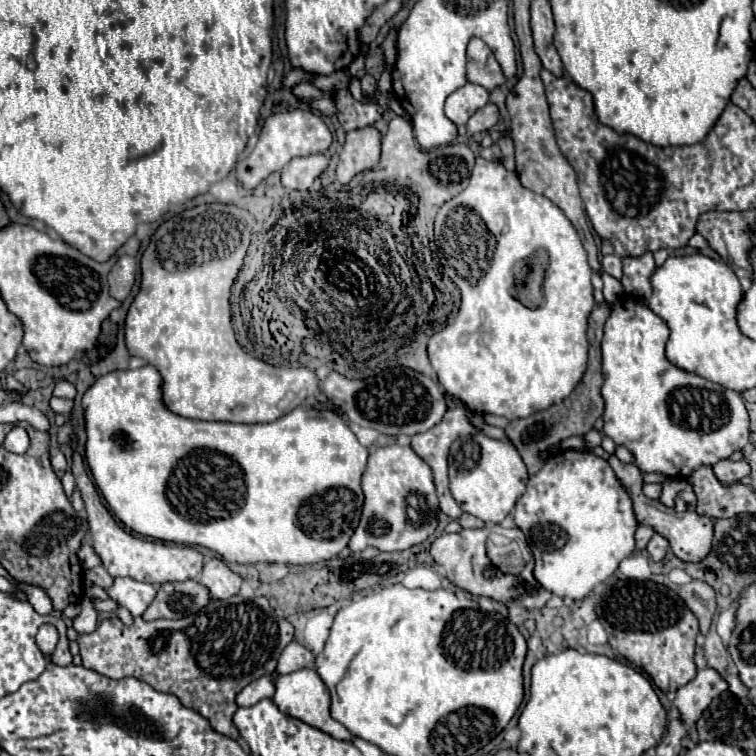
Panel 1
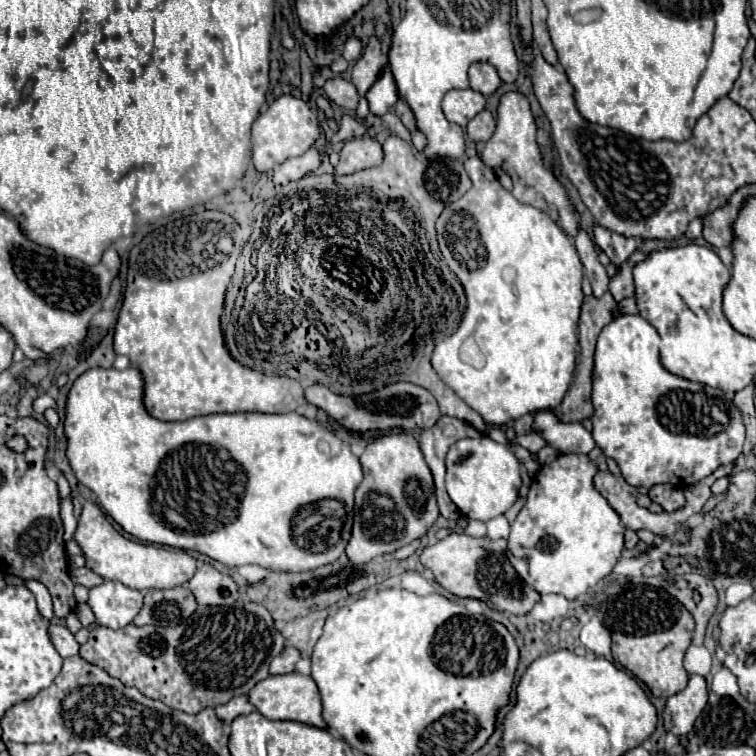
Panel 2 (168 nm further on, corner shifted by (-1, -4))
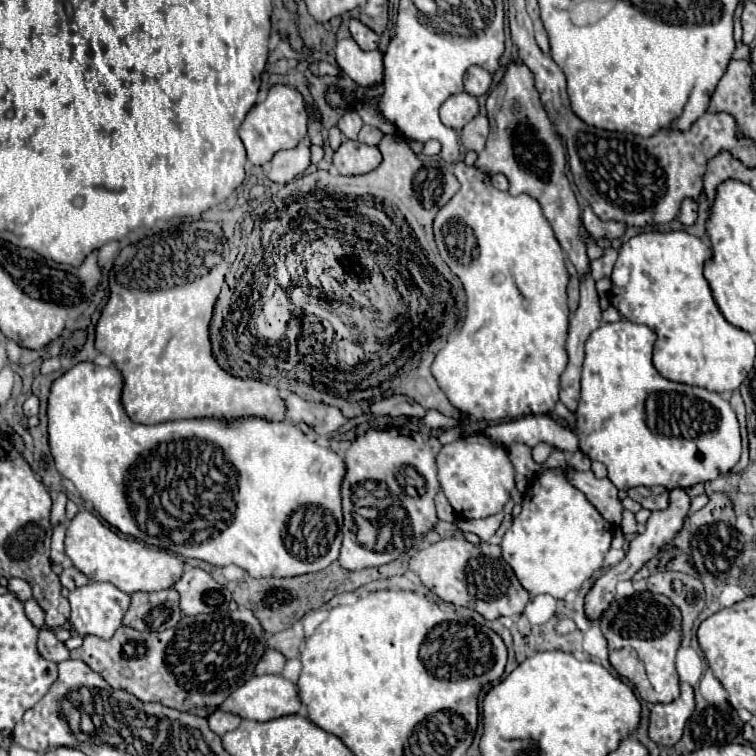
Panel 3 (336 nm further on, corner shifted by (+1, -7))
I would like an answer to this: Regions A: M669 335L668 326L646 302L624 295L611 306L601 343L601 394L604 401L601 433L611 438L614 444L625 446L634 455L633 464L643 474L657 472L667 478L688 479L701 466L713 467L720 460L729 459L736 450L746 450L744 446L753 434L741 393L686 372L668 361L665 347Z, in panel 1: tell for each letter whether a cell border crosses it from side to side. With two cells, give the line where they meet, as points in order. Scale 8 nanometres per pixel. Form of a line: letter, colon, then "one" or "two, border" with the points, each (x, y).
A: one

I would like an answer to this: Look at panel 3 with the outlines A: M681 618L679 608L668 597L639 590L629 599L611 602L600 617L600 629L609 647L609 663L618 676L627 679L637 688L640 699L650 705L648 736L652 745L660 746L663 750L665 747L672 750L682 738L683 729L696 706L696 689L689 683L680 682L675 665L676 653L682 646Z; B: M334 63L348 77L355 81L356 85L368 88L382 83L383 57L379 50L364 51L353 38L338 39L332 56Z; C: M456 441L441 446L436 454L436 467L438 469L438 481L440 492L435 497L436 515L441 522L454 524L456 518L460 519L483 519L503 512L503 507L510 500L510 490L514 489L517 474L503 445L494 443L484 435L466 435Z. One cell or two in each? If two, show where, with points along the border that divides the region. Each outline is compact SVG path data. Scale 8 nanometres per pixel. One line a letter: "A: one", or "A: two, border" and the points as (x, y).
A: two, border (680, 682), (679, 693), (673, 700), (663, 703), (652, 703), (650, 705)
B: one
C: two, border (441, 491), (449, 504), (456, 517)

